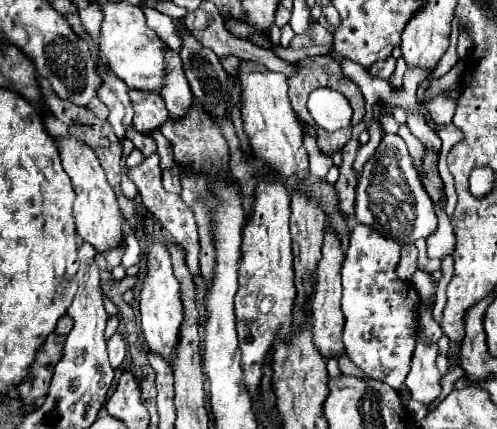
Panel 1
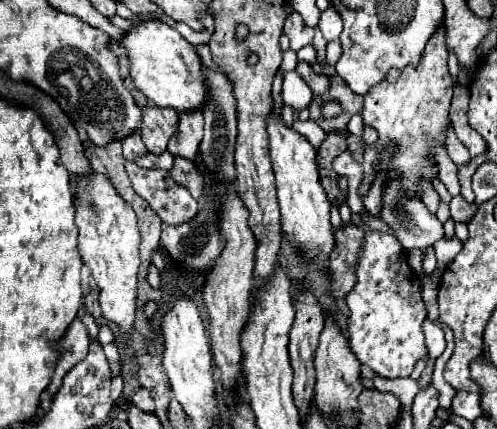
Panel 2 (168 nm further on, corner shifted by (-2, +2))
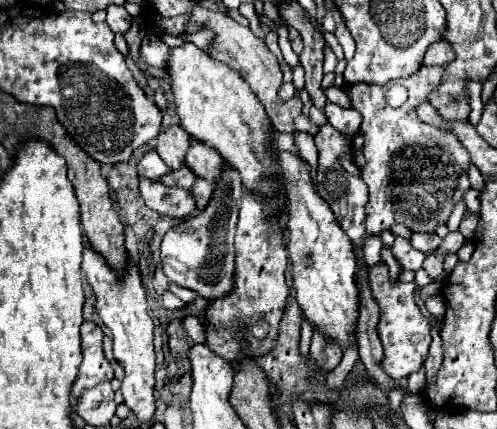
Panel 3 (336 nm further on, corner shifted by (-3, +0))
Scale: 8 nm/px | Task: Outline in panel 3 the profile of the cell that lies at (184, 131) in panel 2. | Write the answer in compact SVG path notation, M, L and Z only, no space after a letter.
M190 140L190 148L184 154L184 164L196 174L206 178L208 182L216 180L216 174L220 174L220 166L222 166L222 158L220 154L204 144L204 142L194 142Z

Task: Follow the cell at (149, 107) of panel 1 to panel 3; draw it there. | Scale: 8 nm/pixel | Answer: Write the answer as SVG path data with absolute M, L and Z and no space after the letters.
M168 126L158 134L154 150L168 168L178 170L184 164L184 152L188 150L188 144L190 134L182 126Z

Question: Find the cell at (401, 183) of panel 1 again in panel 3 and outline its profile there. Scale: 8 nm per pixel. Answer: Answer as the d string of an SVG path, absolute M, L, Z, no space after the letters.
M412 232L410 242L412 242L412 246L416 250L422 250L424 254L430 254L434 248L440 246L442 238L438 234L434 234L434 232Z

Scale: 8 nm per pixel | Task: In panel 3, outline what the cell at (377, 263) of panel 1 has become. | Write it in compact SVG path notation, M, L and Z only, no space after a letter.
M378 262L368 268L368 284L372 290L372 298L376 300L376 304L380 308L380 320L376 326L382 346L384 346L384 358L380 360L380 366L392 380L398 382L400 378L406 378L406 376L418 372L420 366L424 364L430 342L432 342L430 322L428 322L428 318L422 316L420 308L416 306L416 300L414 300L416 284L400 282L400 280L392 282L386 262Z

